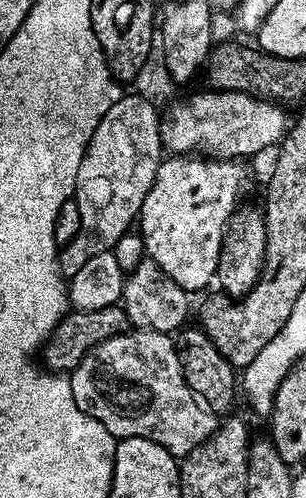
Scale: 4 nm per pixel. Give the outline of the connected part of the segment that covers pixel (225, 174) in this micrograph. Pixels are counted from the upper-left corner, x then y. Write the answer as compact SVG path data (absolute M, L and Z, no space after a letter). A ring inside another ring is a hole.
M174 154L163 159L138 214L136 224L142 227L140 235L146 243L146 256L191 294L197 294L209 280L211 283L215 279L226 222L239 207L238 195L246 184L246 172L238 164L241 163L234 158L207 158L202 154Z

